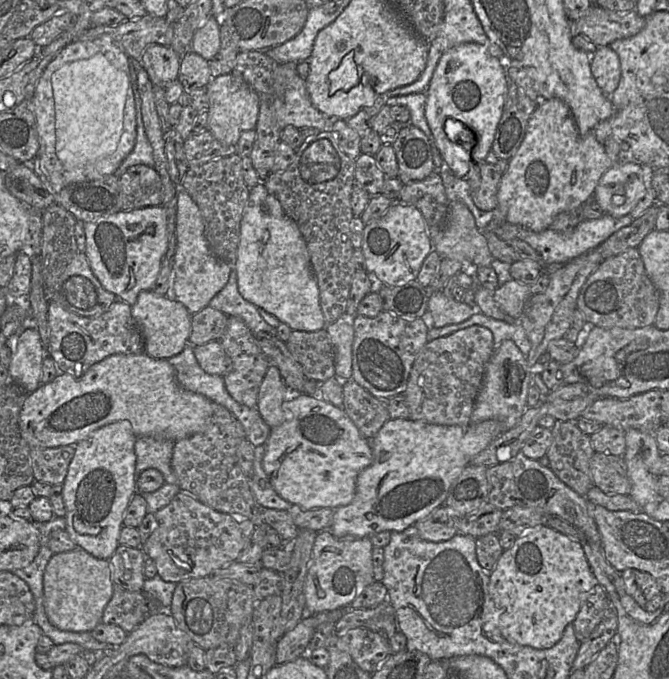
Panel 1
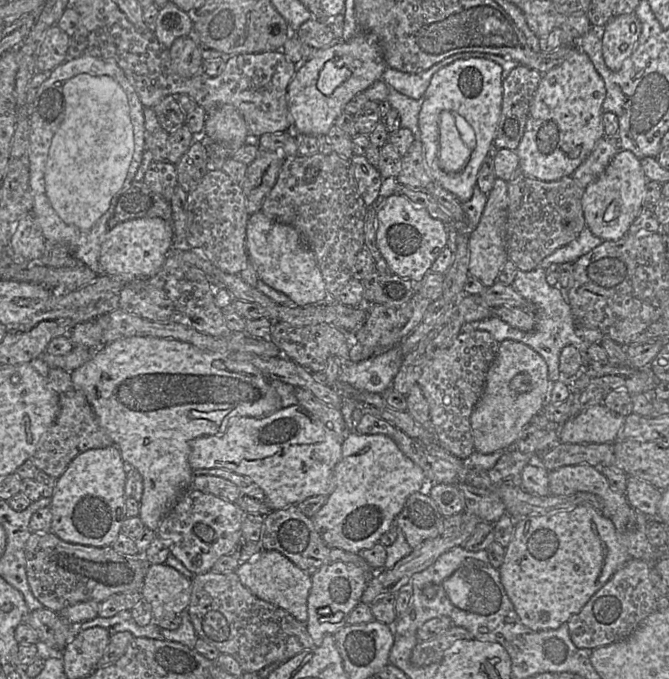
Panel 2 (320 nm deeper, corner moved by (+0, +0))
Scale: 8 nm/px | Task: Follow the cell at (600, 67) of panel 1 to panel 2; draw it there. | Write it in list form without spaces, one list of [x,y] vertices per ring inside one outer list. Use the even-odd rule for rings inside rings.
[[[635,13],[613,17],[602,30],[602,53],[606,66],[619,71],[634,51],[641,34],[641,22]]]

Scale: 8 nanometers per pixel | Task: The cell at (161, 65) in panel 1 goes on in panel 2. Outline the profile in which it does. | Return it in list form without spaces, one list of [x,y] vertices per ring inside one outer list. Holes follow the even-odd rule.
[[[172,1],[159,10],[153,29],[160,45],[165,49],[170,49],[177,38],[189,36],[192,30],[191,16],[180,10]]]

